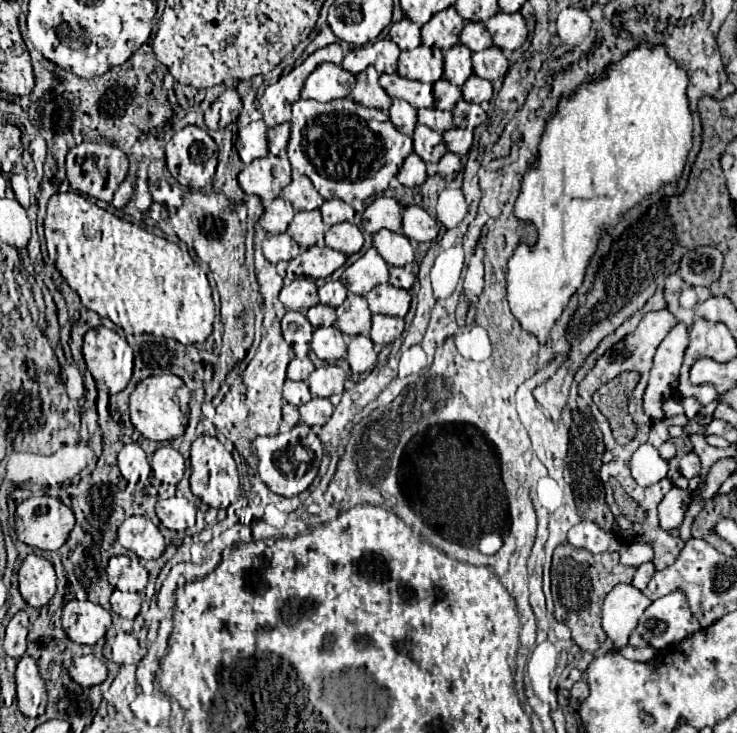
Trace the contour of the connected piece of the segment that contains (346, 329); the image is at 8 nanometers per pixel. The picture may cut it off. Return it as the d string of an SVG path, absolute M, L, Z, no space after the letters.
M348 294L344 304L336 308L336 314L338 314L336 326L342 330L342 334L348 334L348 336L358 336L358 334L368 336L370 334L372 312L364 296Z

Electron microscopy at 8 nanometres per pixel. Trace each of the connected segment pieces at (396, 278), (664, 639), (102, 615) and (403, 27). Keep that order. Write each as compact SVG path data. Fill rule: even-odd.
M390 268L390 284L396 288L410 290L414 286L414 272L410 268Z
M674 590L654 600L638 622L638 634L656 650L682 642L700 630L700 622L688 608L688 598L682 590Z
M70 600L62 612L62 628L78 644L96 644L112 626L112 616L100 604Z
M402 18L400 22L392 24L390 38L400 46L400 50L412 50L420 46L420 26L408 18Z

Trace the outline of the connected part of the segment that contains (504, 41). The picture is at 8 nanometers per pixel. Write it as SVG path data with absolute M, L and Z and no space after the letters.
M498 12L486 22L486 28L494 40L494 44L502 50L516 50L520 48L528 38L528 28L520 12L506 14Z

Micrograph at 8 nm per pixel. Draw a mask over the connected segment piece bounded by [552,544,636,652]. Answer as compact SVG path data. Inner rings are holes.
M562 544L554 550L552 560L552 594L558 602L558 606L564 608L564 622L572 630L572 640L588 652L596 652L604 640L606 632L602 630L600 622L600 606L604 604L604 596L620 584L632 584L632 578L636 574L634 566L624 566L620 562L618 552L604 552L604 554L592 554L584 548L574 548L570 544Z

